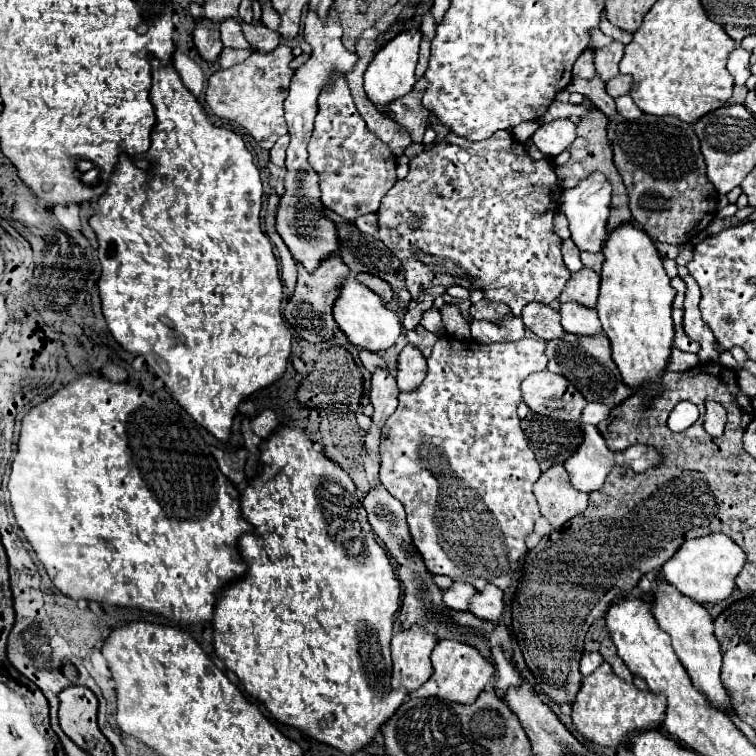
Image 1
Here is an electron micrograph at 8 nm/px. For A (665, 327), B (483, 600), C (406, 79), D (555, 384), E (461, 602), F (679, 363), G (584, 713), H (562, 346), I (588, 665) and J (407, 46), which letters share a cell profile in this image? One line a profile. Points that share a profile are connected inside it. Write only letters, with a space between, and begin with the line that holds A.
A
B
C J
D
E
F
G
H
I

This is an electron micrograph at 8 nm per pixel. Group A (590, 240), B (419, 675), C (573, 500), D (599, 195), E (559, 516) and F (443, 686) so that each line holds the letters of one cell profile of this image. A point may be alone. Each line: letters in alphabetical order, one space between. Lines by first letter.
A D
B
C E
F

